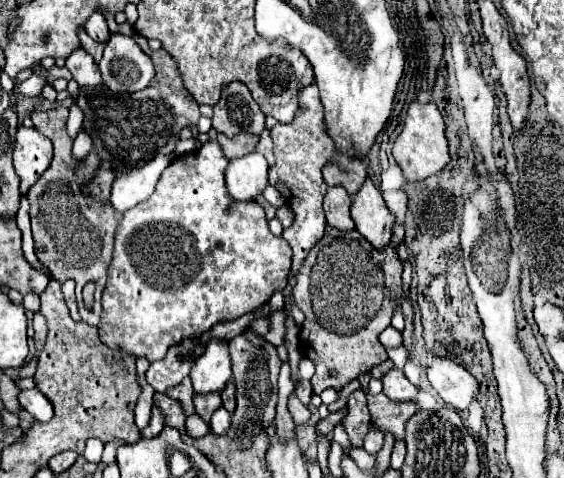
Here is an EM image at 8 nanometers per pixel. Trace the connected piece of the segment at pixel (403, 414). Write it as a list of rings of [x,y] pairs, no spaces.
[[[362,373],[362,377],[358,381],[362,383],[362,389],[366,393],[368,409],[370,409],[370,415],[372,415],[374,425],[380,427],[382,431],[390,431],[396,439],[404,439],[406,421],[418,411],[418,403],[416,401],[400,401],[400,403],[394,403],[384,393],[370,395],[368,393],[368,381],[370,381],[370,375],[368,373]]]

